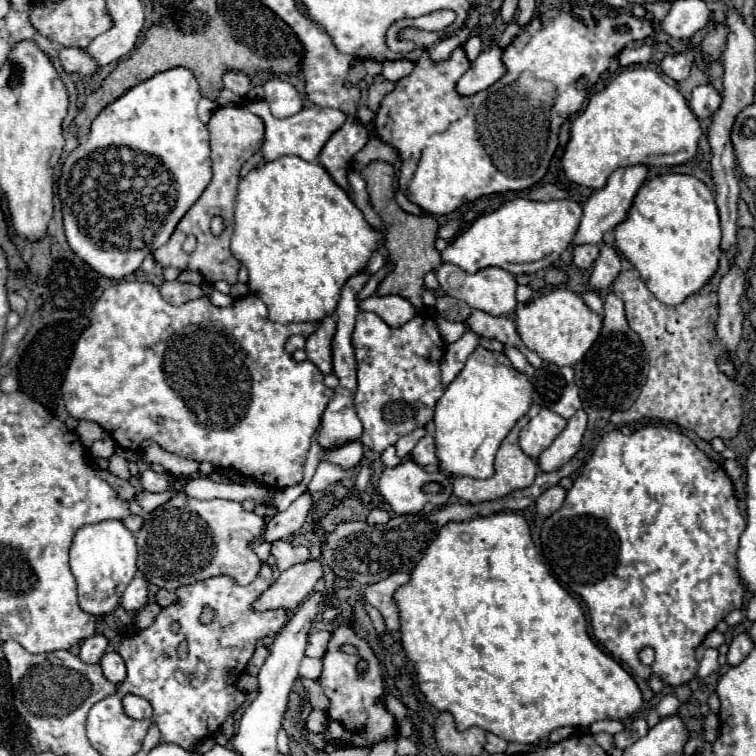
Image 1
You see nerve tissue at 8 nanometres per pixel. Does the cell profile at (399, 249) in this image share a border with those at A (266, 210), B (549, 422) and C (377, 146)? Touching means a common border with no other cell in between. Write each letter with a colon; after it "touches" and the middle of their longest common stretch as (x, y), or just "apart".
A: touches (385, 234)
B: apart
C: touches (375, 160)

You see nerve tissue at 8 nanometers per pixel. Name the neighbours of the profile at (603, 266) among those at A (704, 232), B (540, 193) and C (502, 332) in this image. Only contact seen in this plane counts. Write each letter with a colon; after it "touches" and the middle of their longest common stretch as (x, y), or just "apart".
A: touches (617, 249)
B: apart
C: apart

